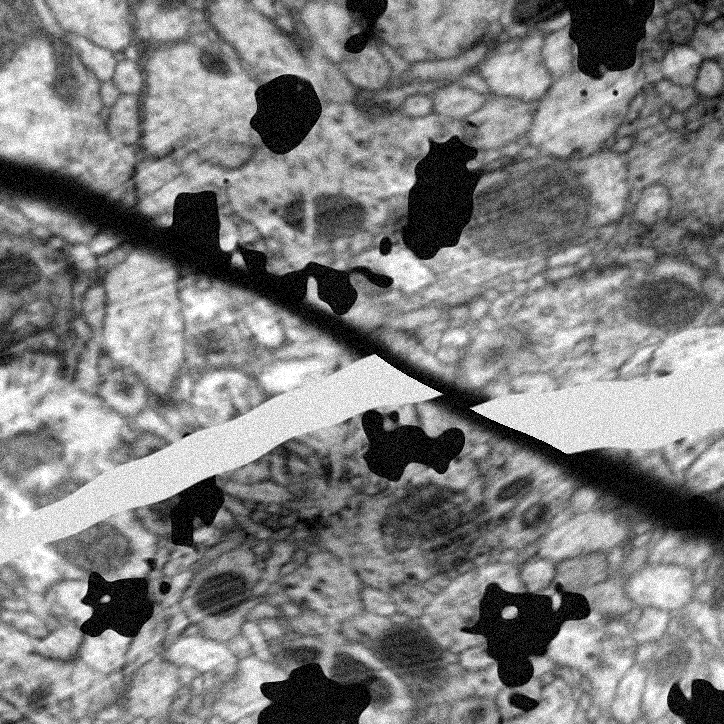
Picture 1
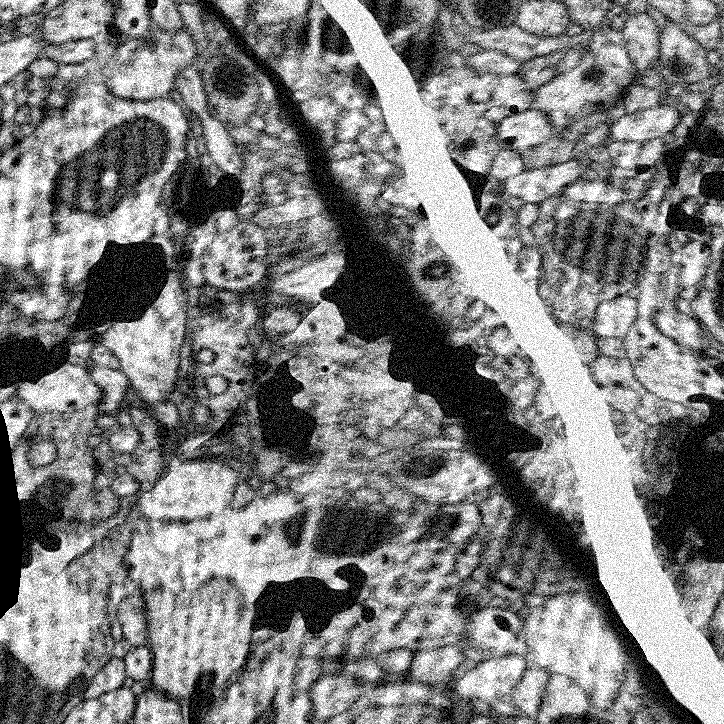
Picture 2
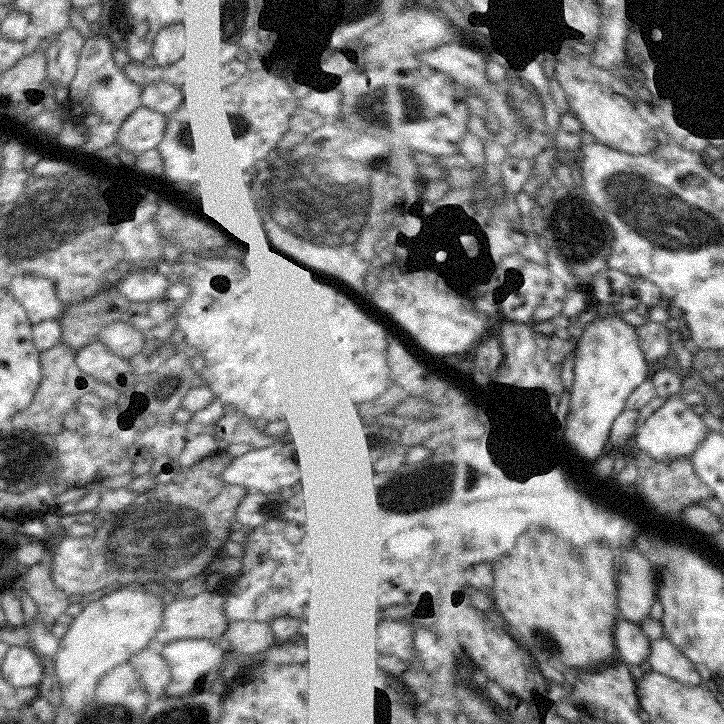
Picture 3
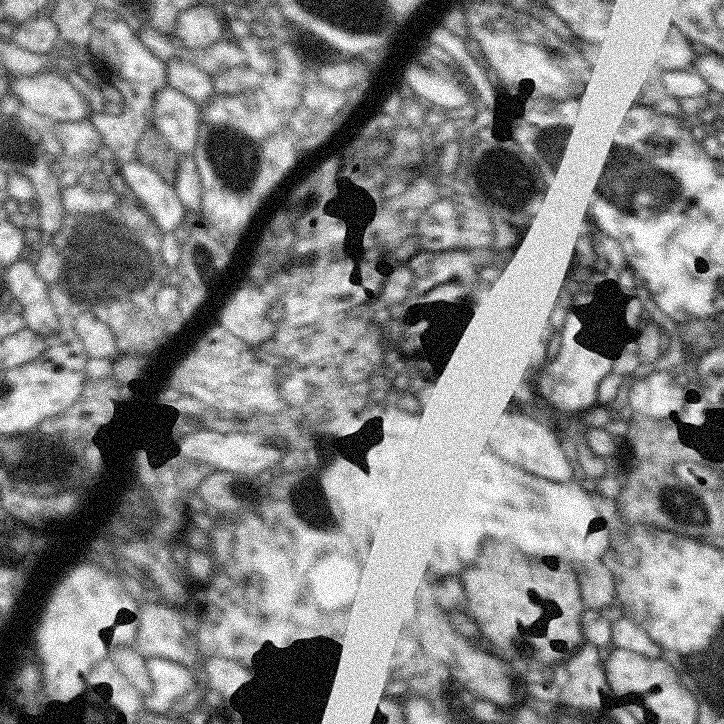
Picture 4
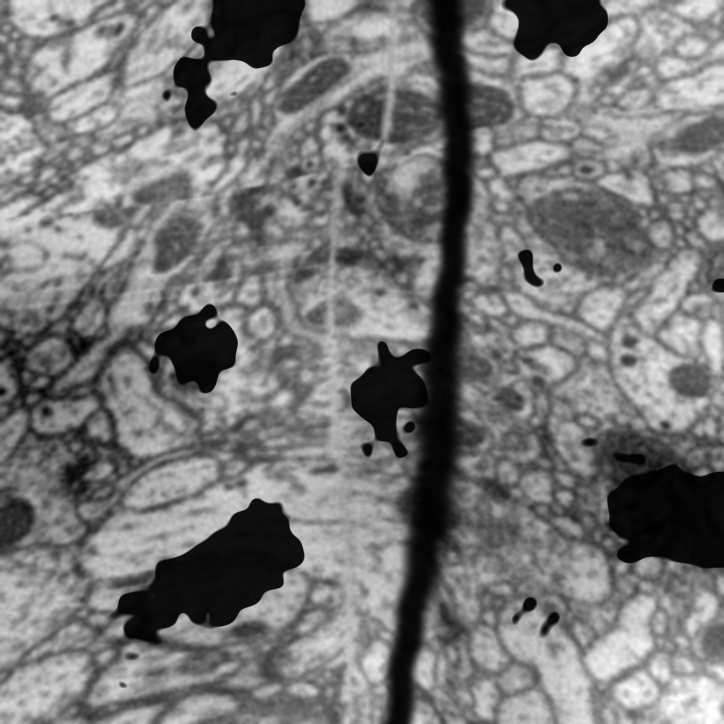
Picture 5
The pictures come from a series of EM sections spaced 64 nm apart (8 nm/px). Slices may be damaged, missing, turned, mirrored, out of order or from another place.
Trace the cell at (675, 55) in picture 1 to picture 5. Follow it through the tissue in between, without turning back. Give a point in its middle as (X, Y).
(638, 689)

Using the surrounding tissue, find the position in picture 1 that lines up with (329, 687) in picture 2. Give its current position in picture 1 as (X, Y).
(365, 77)

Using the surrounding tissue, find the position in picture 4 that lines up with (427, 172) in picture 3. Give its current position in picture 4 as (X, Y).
(352, 152)

